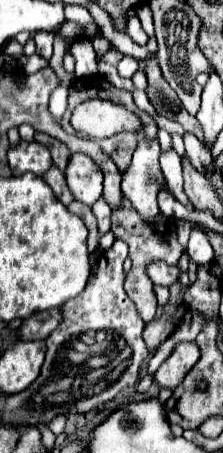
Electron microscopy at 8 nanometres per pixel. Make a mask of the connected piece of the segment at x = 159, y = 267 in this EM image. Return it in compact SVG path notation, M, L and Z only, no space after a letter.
M156 261L156 263L150 263L146 267L146 275L150 277L150 281L154 285L166 285L168 287L168 285L172 285L172 283L178 281L180 269L178 267L170 267L164 261Z

